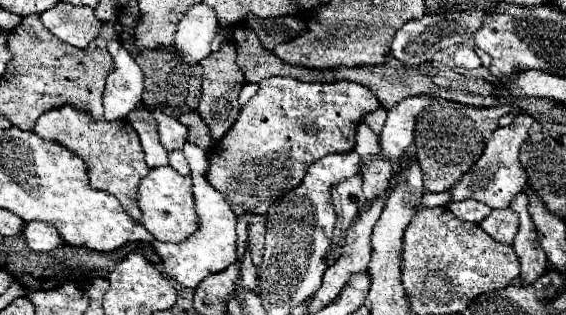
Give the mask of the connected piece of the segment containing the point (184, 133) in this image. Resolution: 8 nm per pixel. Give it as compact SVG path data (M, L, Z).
M152 109L152 115L158 121L160 143L164 145L164 149L166 151L182 149L182 145L186 143L186 137L188 137L188 129L178 119L172 119L172 117L158 113L158 109Z

